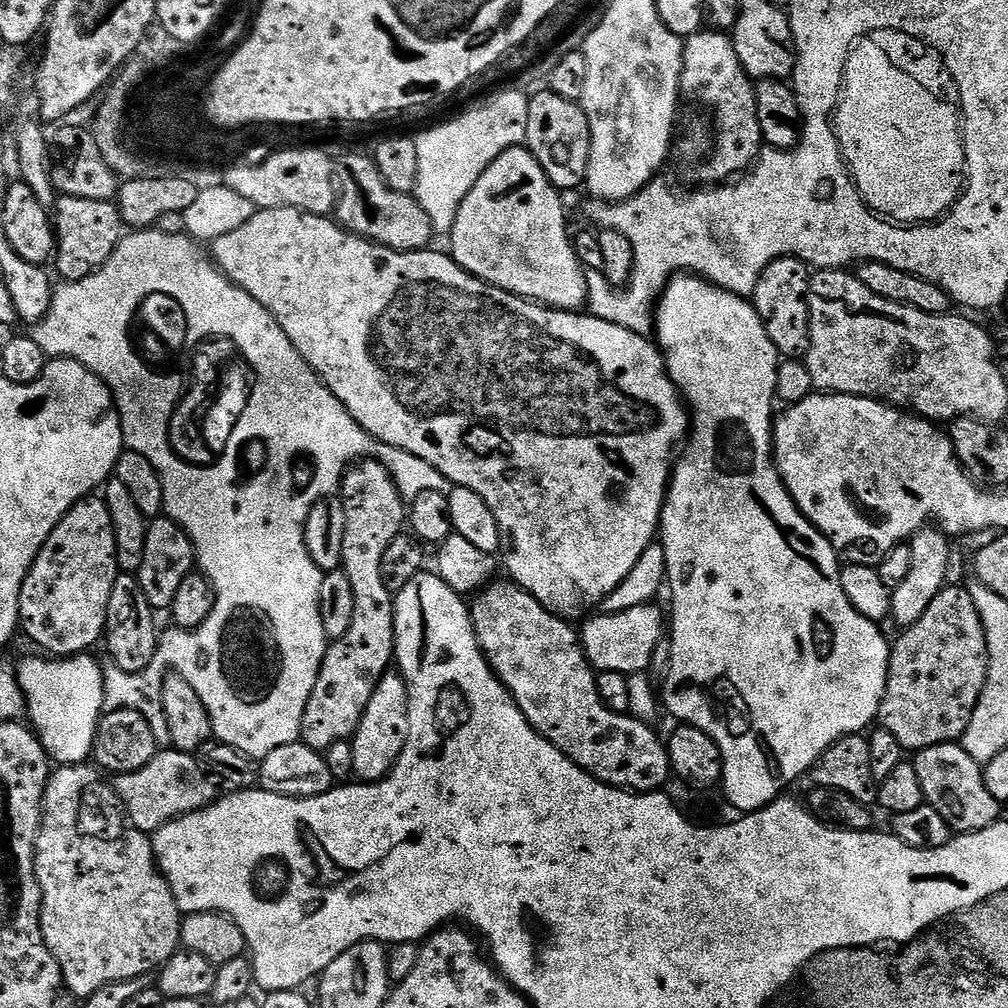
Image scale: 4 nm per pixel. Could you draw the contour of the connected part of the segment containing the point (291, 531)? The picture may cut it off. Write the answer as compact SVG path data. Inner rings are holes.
M136 230L128 235L121 239L120 245L116 247L111 258L94 274L90 274L85 280L61 283L53 291L50 310L46 314L46 318L42 318L40 323L35 325L34 335L38 346L42 346L42 350L49 358L63 358L82 362L90 371L98 374L98 378L102 378L102 382L106 382L106 386L112 391L113 400L116 401L116 409L120 415L120 425L122 426L125 445L131 451L150 458L150 466L154 466L154 470L158 470L162 490L164 491L163 515L167 516L169 520L178 522L178 526L182 526L182 530L186 530L186 534L196 551L196 562L199 571L203 572L205 578L212 583L216 601L214 602L214 610L210 610L210 618L206 618L206 622L202 622L202 626L191 630L175 626L169 627L169 632L165 636L163 633L159 637L156 645L156 660L160 662L165 660L166 663L172 664L171 671L177 676L186 678L186 682L190 682L190 686L194 686L194 691L198 693L198 698L202 698L202 706L206 706L208 711L208 717L212 723L212 735L215 739L222 744L234 746L234 750L238 750L246 757L262 758L266 754L270 754L270 750L278 750L278 746L294 744L300 740L302 714L306 714L306 702L310 702L314 682L318 682L320 667L324 661L324 655L328 652L330 643L326 630L322 626L322 614L318 606L318 593L322 590L324 573L320 571L318 566L314 566L314 558L310 558L304 541L306 518L310 514L312 507L319 500L335 497L341 487L344 474L348 471L350 465L353 462L360 462L365 458L371 457L373 453L375 459L386 466L386 470L391 474L392 481L398 486L398 490L405 501L411 502L414 498L418 498L418 494L426 494L426 490L438 490L438 494L448 494L452 491L454 485L442 473L434 470L434 466L430 466L430 462L426 462L401 448L377 443L377 441L373 440L371 434L348 413L344 403L328 389L324 381L320 379L319 374L306 363L302 358L302 354L298 354L294 342L290 342L290 338L286 338L282 326L278 326L278 322L272 317L270 310L266 310L266 306L262 306L262 302L258 302L250 294L246 294L246 290L242 290L234 281L229 280L223 272L217 269L211 259L205 256L204 260L203 254L200 253L201 245L197 241L187 235L171 236L159 230ZM249 337L254 345L255 361L257 362L256 369L254 369L257 386L254 389L254 398L250 398L248 403L248 412L244 412L244 420L240 420L235 434L229 434L227 442L222 446L224 453L222 458L218 458L218 462L204 464L203 466L196 462L187 464L186 461L182 460L184 458L182 458L181 453L173 450L173 437L168 435L168 428L172 424L172 415L182 391L180 372L178 369L171 368L168 365L168 356L176 356L179 352L186 351L188 340L242 338L247 341Z

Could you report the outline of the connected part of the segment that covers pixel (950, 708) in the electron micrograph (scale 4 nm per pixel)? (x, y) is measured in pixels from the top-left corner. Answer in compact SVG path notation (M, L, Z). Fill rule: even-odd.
M945 586L938 598L930 602L926 614L899 635L891 645L888 657L888 681L884 700L880 703L879 727L890 730L890 734L894 734L894 738L898 738L898 742L902 742L905 750L912 754L930 746L963 741L966 726L970 726L970 718L974 718L978 698L982 698L988 673L986 634L974 598L970 598L967 587Z

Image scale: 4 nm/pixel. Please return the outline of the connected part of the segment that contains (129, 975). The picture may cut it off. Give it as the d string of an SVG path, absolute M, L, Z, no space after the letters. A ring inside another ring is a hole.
M87 763L66 764L57 767L49 775L48 785L44 791L44 810L40 818L40 833L36 839L36 877L42 890L42 910L40 925L46 946L60 967L62 984L73 996L87 998L102 990L107 984L122 984L126 980L138 980L147 977L147 972L155 973L181 947L180 922L182 913L176 904L174 894L170 890L164 873L156 865L156 856L152 852L152 842L147 832L140 832L126 823L123 815L116 816L111 804L117 803L116 793L100 781L101 773Z

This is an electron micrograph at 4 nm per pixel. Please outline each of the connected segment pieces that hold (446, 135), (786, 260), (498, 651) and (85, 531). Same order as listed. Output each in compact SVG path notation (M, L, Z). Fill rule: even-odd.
M513 91L500 92L485 104L415 137L418 146L418 182L414 195L422 210L429 215L433 233L451 233L466 194L474 190L474 182L482 178L486 166L490 166L490 162L494 162L494 158L506 150L525 143L529 97L523 91Z
M778 256L769 262L758 278L750 297L756 308L770 342L779 350L785 360L807 357L810 346L810 306L808 305L809 265L801 262L799 256Z
M511 582L498 583L488 584L471 601L472 625L489 666L504 683L522 714L526 714L526 722L530 722L538 735L558 746L558 750L562 750L562 754L566 754L566 758L575 762L582 771L590 773L603 784L637 794L663 789L668 776L670 780L673 775L665 741L656 737L656 728L651 723L610 710L602 702L596 685L596 672L586 658L577 629L572 629L575 627L564 617L546 610L518 585Z
M93 494L80 500L54 526L50 538L42 546L32 569L26 574L20 591L19 627L49 657L78 656L92 650L104 638L106 610L110 606L110 594L118 575L114 522L110 522L110 510L99 495Z

